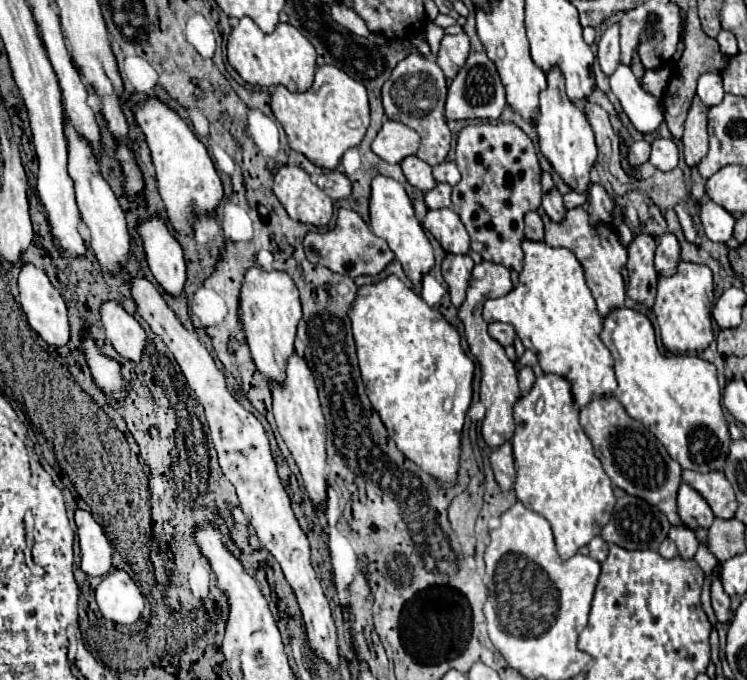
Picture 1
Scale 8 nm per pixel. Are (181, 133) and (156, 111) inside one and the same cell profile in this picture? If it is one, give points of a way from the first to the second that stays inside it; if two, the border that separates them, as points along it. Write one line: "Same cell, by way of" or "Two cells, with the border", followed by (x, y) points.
Same cell, by way of (170, 120)

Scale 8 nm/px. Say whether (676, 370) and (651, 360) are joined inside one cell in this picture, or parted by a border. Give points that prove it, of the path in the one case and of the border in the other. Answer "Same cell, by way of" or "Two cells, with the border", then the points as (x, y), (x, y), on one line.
Same cell, by way of (662, 365)

